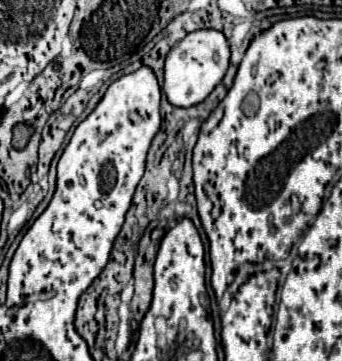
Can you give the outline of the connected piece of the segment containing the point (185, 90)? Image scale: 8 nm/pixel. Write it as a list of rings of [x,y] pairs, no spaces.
[[[201,29],[181,39],[167,55],[163,93],[175,107],[193,107],[207,99],[207,95],[221,83],[229,67],[229,43],[221,31]]]

